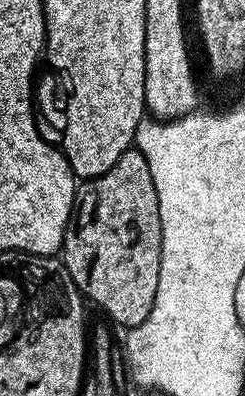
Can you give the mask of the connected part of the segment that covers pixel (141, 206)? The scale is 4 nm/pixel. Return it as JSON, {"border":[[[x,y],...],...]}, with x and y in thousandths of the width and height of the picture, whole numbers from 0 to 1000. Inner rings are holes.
{"border":[[[543,371],[490,394],[449,432],[347,455],[314,475],[294,545],[278,551],[278,581],[261,596],[253,657],[278,679],[278,702],[363,763],[376,758],[445,801],[437,808],[461,823],[535,826],[576,821],[629,775],[629,755],[645,745],[657,634],[645,482],[629,482],[629,452],[612,452],[612,412],[596,412],[588,394]]]}

